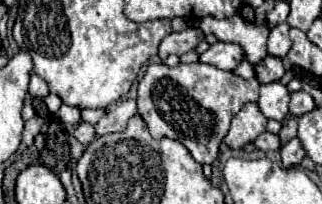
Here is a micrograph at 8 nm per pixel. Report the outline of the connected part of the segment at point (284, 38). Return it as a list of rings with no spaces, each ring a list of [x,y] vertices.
[[[279,23],[279,25],[271,27],[269,39],[267,39],[267,51],[269,51],[269,55],[285,57],[289,49],[291,49],[291,41],[289,41],[289,25],[287,25],[287,23]]]

